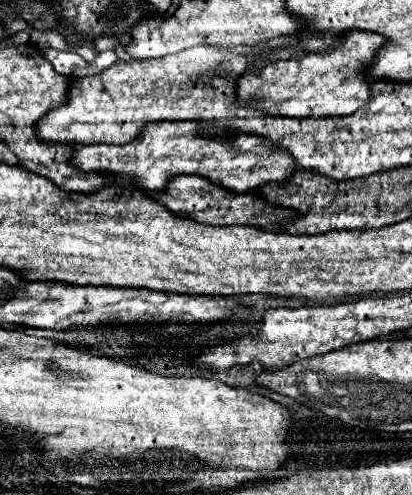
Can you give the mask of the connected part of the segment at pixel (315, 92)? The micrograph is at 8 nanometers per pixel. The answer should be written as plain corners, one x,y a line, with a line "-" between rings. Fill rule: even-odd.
353,31
331,51
305,53
295,59
279,59
263,69
245,71
237,81
241,107
265,109
287,117
337,117
355,113
369,99
369,83
363,67
371,63
375,51
383,47
383,37
369,31

